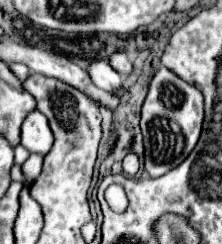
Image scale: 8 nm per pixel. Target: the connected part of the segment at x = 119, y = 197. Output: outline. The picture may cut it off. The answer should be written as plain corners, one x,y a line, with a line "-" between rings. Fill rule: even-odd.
110,185
105,191
105,198
111,209
117,213
124,212
128,206
127,196
120,185

